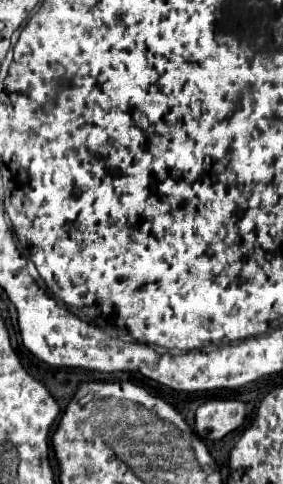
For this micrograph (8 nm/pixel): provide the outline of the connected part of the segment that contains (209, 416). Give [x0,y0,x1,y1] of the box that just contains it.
[195,399,245,441]

